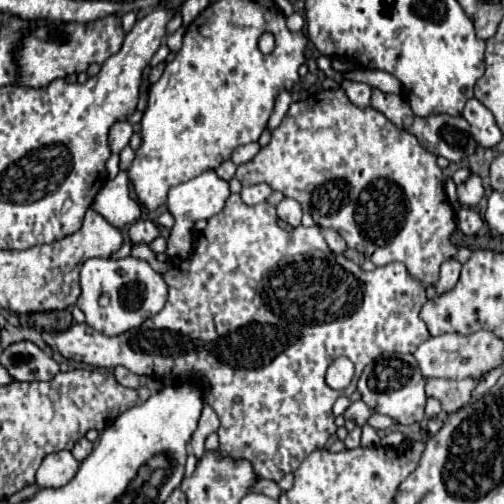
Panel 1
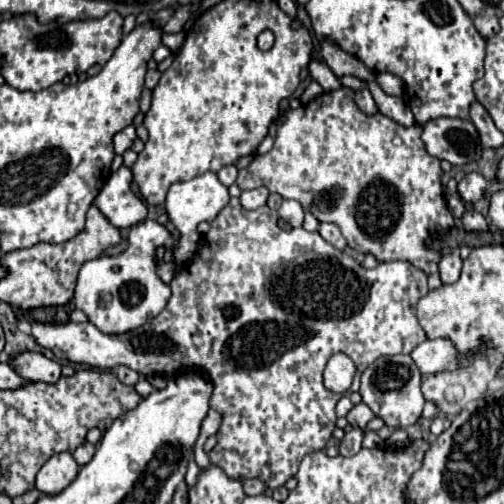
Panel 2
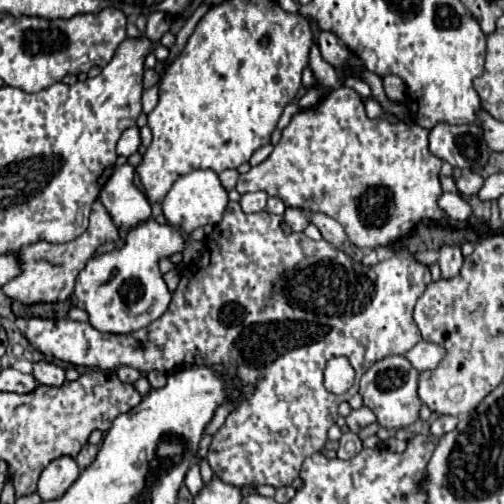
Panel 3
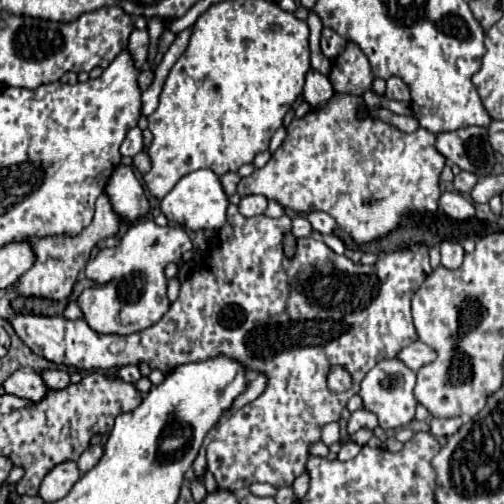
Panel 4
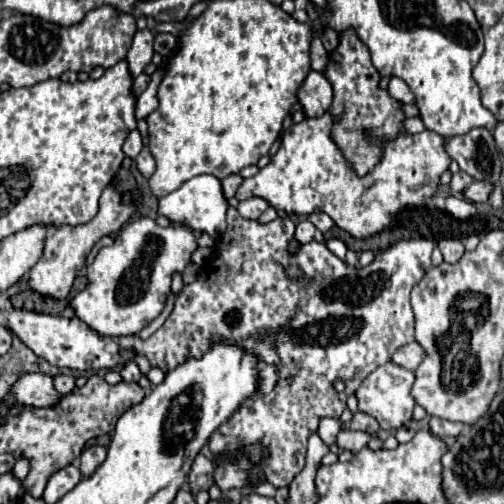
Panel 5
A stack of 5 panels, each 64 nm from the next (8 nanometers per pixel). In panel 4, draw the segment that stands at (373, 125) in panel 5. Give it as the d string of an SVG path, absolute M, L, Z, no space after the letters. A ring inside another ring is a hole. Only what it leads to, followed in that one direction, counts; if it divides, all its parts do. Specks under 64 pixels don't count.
M348 42L346 50L332 62L332 74L330 82L336 92L352 92L362 96L366 88L370 88L374 80L374 74L370 70L370 62L364 56L364 52Z

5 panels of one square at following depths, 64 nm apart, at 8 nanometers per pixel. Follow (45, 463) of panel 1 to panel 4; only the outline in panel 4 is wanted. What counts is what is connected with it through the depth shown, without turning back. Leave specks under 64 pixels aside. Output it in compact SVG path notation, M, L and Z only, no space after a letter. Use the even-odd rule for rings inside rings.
M64 462L64 464L56 464L56 468L52 468L42 484L40 484L40 492L38 496L44 500L44 502L52 502L52 500L60 500L64 498L72 484L76 484L76 480L80 478L80 472L78 472L78 466L76 462Z

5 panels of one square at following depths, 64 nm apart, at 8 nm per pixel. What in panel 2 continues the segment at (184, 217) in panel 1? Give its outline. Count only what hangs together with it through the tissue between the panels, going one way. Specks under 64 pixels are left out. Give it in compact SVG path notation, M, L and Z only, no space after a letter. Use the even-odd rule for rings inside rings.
M206 172L202 176L196 176L192 180L186 182L176 182L170 186L168 196L166 196L166 212L170 216L170 222L174 224L174 228L178 230L178 242L172 248L172 256L176 264L186 264L198 251L201 237L198 237L197 226L200 222L210 222L214 220L220 210L228 204L230 196L228 196L228 188L224 188L224 184L220 184L220 180L216 178L214 172Z

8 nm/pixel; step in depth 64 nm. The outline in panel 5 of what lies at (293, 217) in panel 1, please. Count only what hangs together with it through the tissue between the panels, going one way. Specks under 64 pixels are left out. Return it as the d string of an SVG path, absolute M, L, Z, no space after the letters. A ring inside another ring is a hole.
M302 220L302 222L296 224L296 234L294 234L294 238L296 238L298 242L306 244L306 242L310 242L310 240L314 238L314 232L316 232L314 224L308 222L308 220Z

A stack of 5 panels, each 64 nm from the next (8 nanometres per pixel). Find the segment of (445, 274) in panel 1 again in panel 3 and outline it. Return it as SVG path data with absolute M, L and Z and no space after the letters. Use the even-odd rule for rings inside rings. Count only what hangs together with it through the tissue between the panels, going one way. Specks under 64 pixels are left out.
M444 246L440 250L438 266L442 270L442 278L454 278L454 276L458 276L458 272L462 268L462 252L460 252L460 246Z

